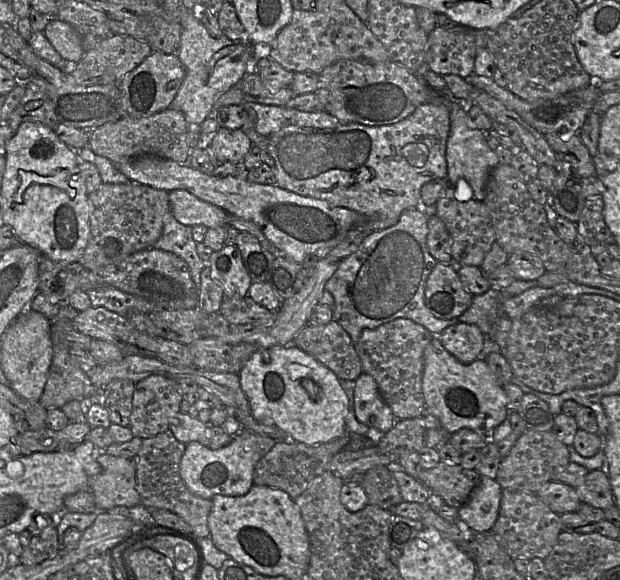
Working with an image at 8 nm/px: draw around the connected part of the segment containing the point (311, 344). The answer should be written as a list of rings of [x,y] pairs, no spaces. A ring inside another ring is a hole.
[[[335,321],[319,326],[307,324],[293,343],[333,371],[340,380],[355,381],[364,372],[355,344]]]

